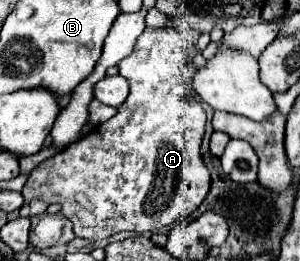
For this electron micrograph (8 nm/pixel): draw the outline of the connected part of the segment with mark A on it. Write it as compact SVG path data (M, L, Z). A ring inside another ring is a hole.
M147 27L131 55L127 55L123 61L117 63L117 69L119 69L119 75L123 75L127 81L129 81L129 97L123 105L117 107L117 115L111 117L109 121L97 125L91 133L87 133L85 137L81 137L79 141L71 143L69 147L65 147L63 151L59 151L57 155L53 155L51 159L39 163L31 173L29 173L29 179L21 191L25 203L31 203L33 199L39 199L39 201L45 201L47 205L51 203L57 203L61 205L61 213L73 223L73 229L75 229L75 235L77 237L83 237L83 239L91 239L91 241L97 241L97 239L105 239L105 237L111 237L119 231L137 231L137 233L145 233L145 231L157 231L161 227L167 227L171 225L173 221L177 219L183 219L187 215L191 215L205 199L205 193L209 193L209 169L205 167L203 159L201 159L201 153L199 153L199 147L201 147L201 139L203 139L203 131L205 131L205 111L201 107L201 101L199 97L195 95L193 91L193 85L191 81L185 77L185 69L187 69L187 43L185 43L185 37L175 29L175 27L159 27L159 29L151 29Z

